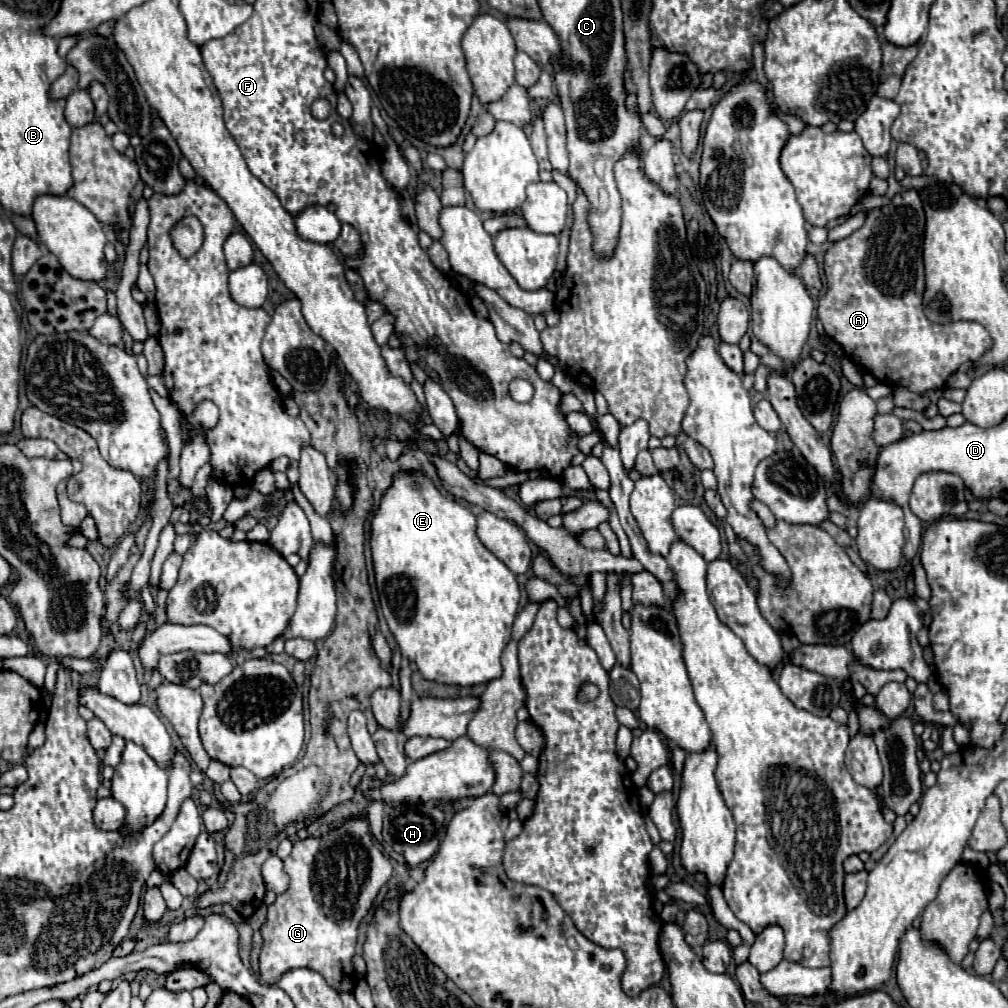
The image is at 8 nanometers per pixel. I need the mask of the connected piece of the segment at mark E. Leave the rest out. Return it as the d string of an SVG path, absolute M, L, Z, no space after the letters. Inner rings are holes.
M396 473L392 487L384 493L380 509L376 511L376 515L372 519L370 545L372 545L372 559L374 559L376 585L378 585L378 593L380 593L382 613L386 617L386 623L388 623L402 655L416 663L422 677L428 681L442 683L442 685L458 685L458 687L472 687L472 685L480 685L480 683L488 683L492 679L498 679L502 675L500 657L512 637L512 623L514 623L514 619L518 615L518 607L520 607L520 587L516 583L514 573L496 555L492 555L476 537L476 517L472 515L472 511L466 509L460 501L456 501L452 497L444 497L432 485L432 481L428 477L414 475L414 473Z

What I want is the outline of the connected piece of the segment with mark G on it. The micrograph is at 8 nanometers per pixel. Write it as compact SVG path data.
M368 819L348 821L340 829L334 829L322 837L306 837L294 843L292 853L284 859L284 869L290 875L290 887L284 895L278 895L274 905L268 907L268 915L264 925L260 927L264 945L258 957L260 963L260 979L266 985L276 985L284 971L306 967L320 973L330 987L340 989L344 975L348 975L348 991L354 989L354 947L358 937L358 923L372 907L374 897L380 887L388 883L392 875L390 861L382 855L382 851L374 845L370 835Z

